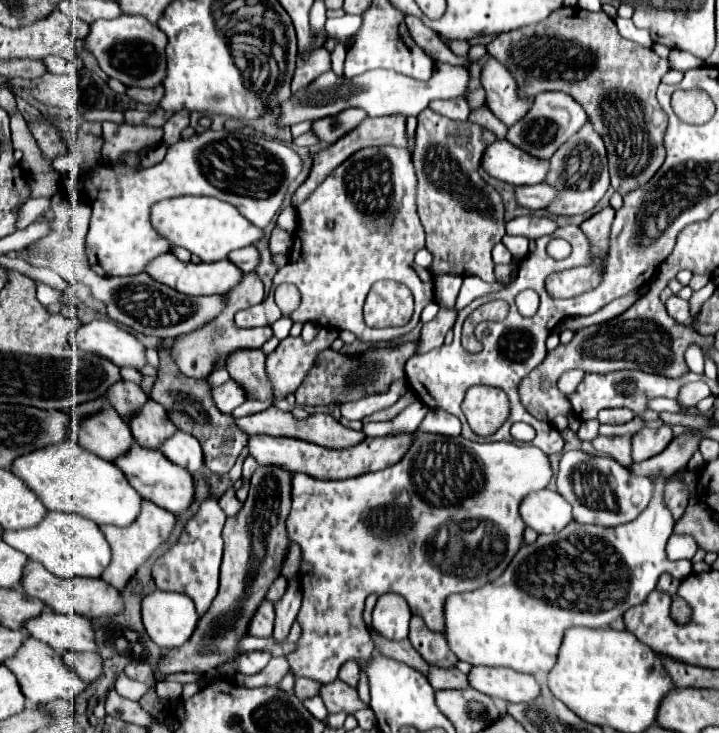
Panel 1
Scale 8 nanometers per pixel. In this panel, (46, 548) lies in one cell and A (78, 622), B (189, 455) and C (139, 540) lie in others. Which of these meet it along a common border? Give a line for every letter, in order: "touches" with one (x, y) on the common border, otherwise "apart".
A: apart
B: apart
C: touches (109, 547)

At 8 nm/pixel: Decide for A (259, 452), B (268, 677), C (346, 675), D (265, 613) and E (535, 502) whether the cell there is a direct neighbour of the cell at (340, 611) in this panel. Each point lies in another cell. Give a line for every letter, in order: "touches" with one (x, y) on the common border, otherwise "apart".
A: touches (358, 475)
B: touches (288, 663)
C: touches (347, 661)
D: apart
E: touches (522, 499)

